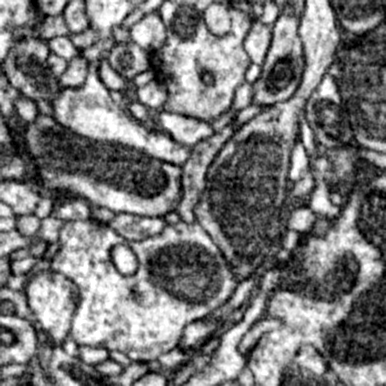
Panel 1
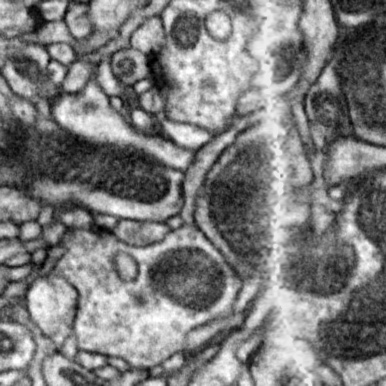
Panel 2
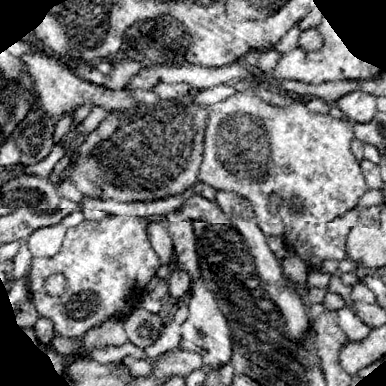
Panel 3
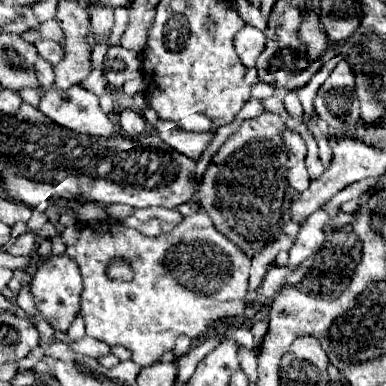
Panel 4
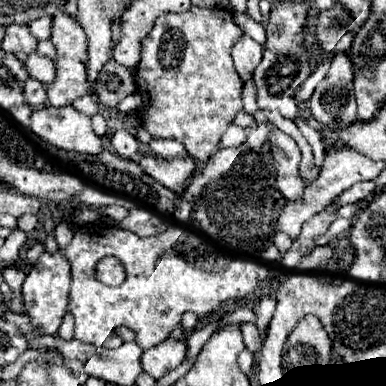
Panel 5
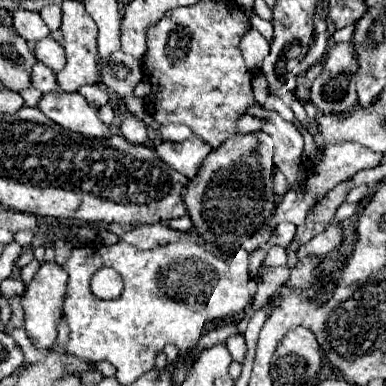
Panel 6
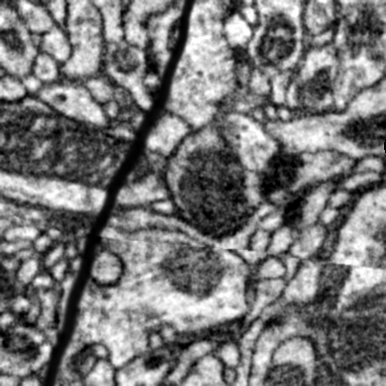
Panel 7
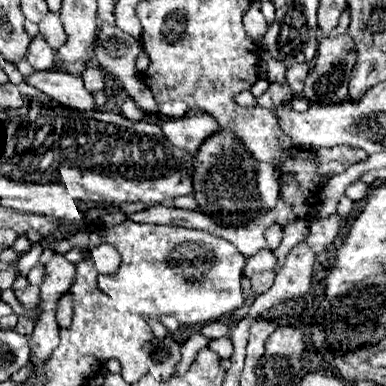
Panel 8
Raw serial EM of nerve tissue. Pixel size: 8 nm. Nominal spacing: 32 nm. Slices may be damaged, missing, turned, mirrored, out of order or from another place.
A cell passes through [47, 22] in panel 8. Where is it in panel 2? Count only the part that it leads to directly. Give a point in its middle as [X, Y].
[64, 54]

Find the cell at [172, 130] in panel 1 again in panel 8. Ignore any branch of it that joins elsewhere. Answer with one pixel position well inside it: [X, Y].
[172, 110]

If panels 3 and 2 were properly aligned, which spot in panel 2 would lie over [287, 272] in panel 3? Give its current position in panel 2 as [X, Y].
[82, 213]

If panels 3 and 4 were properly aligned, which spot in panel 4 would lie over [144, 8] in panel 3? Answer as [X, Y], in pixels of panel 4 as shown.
[367, 276]

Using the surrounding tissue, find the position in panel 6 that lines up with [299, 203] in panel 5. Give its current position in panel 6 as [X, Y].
[302, 189]

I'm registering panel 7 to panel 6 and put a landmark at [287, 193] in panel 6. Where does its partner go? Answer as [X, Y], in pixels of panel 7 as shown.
[263, 199]

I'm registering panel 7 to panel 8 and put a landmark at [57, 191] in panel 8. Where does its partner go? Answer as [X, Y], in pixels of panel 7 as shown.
[54, 182]

